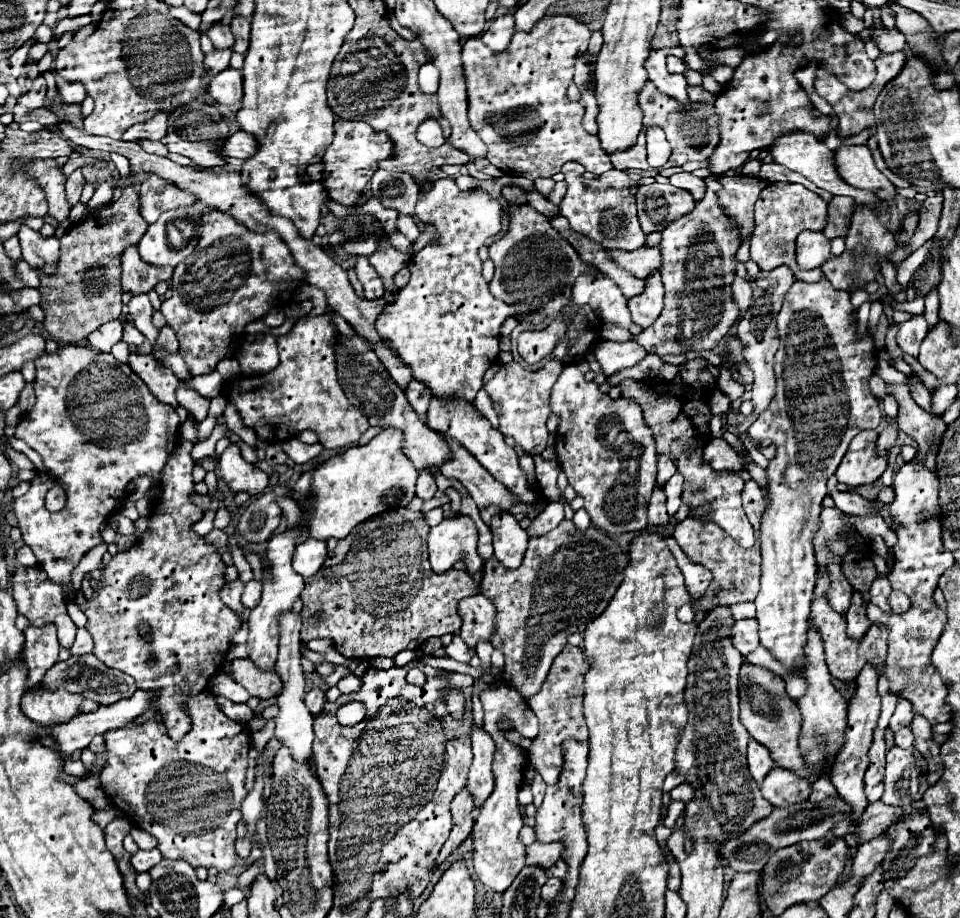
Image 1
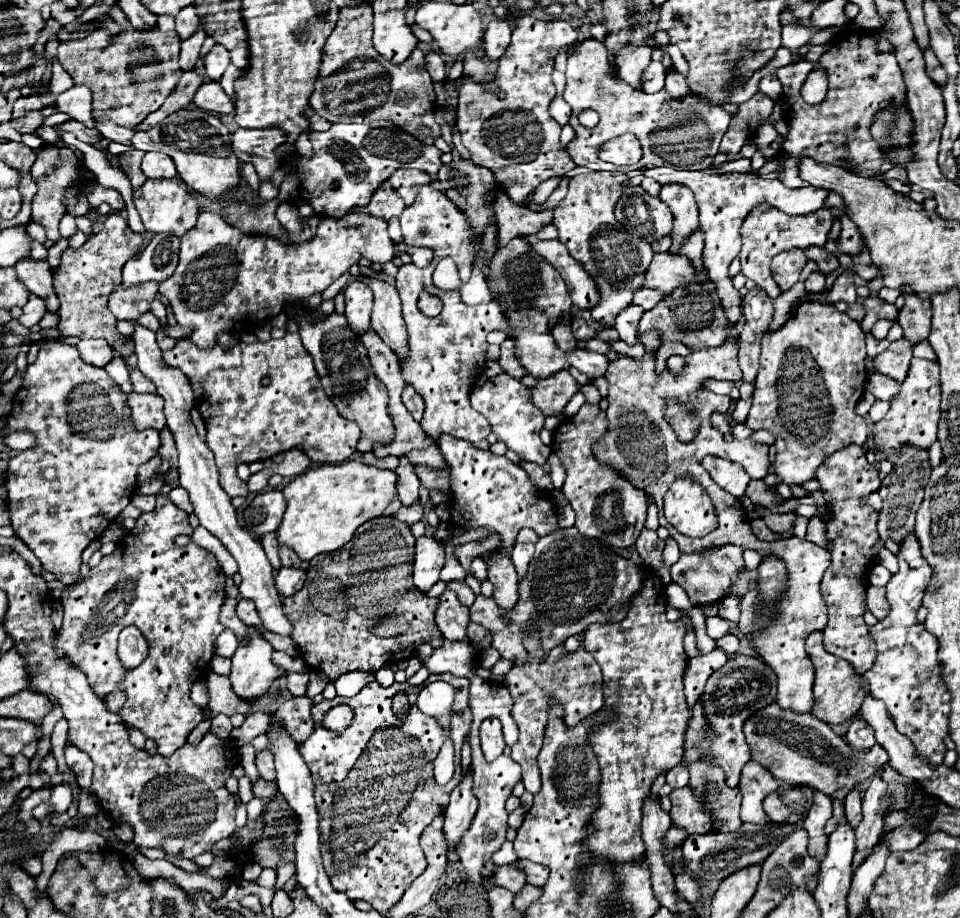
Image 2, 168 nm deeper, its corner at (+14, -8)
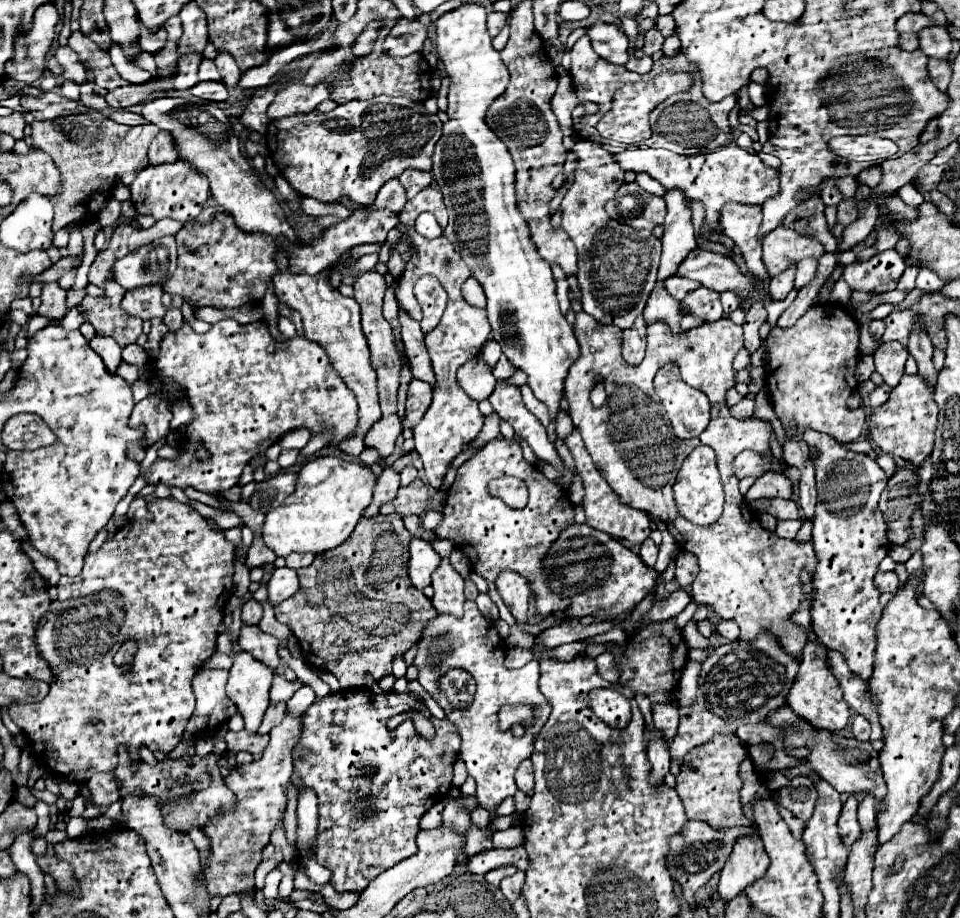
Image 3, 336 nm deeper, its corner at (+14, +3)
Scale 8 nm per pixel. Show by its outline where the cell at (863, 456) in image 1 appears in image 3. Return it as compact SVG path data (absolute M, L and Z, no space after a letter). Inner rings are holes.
M806 427L802 437L820 451L814 463L818 489L812 533L812 545L818 557L818 565L812 573L816 595L810 609L814 633L826 647L844 655L854 675L868 681L876 649L876 623L884 611L874 575L890 549L886 521L878 511L878 499L888 479L872 457L844 449L826 433L816 433Z

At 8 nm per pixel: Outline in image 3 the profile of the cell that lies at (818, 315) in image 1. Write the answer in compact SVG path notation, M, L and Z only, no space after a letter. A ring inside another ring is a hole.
M814 305L798 323L786 331L780 327L774 327L768 341L768 365L766 365L766 387L774 403L776 417L786 425L788 421L796 421L798 425L798 435L806 427L812 427L814 431L826 433L842 443L858 441L862 435L862 427L866 423L866 413L864 409L850 411L846 407L846 399L856 391L858 381L856 381L856 363L858 363L858 325L854 317L840 309L840 307L830 307L830 305Z

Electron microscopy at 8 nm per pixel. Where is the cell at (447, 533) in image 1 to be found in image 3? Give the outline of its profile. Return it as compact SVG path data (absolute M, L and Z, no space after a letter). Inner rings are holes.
M412 539L408 551L408 577L416 589L424 589L430 585L430 577L440 563L440 555L424 539Z

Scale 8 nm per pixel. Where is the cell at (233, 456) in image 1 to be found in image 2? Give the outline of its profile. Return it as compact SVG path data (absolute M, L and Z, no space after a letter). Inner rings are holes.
M288 332L280 342L240 342L230 350L222 350L218 344L210 350L198 350L192 342L178 340L162 358L168 366L180 368L192 384L196 408L208 430L206 444L216 456L220 486L230 498L250 494L247 483L236 473L240 462L236 448L270 446L276 456L302 444L308 458L318 464L344 462L356 450L360 428L344 420L326 396L314 360L302 346L298 334ZM264 378L268 378L268 384L262 382Z

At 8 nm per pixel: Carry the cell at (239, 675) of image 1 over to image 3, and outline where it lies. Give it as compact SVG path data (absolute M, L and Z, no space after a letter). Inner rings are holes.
M202 669L192 681L194 695L196 695L196 709L190 717L184 741L194 745L198 739L210 739L214 733L236 715L234 703L226 699L224 687L226 687L228 671L224 669Z

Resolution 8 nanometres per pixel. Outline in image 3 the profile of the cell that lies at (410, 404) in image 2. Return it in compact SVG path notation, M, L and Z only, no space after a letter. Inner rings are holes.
M412 379L408 387L408 399L406 399L406 419L402 423L404 429L412 429L426 413L426 409L432 403L432 387L424 381Z

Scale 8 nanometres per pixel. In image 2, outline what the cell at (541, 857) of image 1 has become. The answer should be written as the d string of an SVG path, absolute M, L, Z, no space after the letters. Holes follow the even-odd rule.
M506 864L506 866L500 866L496 870L496 886L502 886L502 888L508 888L510 892L518 892L522 890L522 886L526 886L526 872L522 868L516 868L514 864Z

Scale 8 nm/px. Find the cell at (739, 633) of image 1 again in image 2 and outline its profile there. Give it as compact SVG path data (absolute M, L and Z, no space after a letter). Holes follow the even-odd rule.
M726 634L726 636L716 640L716 646L720 650L724 650L728 656L734 656L738 652L738 648L740 648L740 640L734 634Z

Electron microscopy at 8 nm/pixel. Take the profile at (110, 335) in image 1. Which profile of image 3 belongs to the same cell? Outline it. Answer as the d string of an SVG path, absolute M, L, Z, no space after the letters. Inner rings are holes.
M100 335L98 337L94 337L92 341L90 341L90 347L102 357L102 361L104 361L104 365L106 365L106 371L110 371L110 373L116 373L116 369L118 369L118 365L122 363L122 357L120 357L120 347L118 347L118 343L114 343L114 339L102 339Z

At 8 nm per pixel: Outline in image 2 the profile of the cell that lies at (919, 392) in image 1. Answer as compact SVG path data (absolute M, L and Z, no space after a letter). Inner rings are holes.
M868 374L868 380L866 380L866 390L872 392L878 400L892 400L898 392L900 384L890 378L890 376L884 376L884 374Z

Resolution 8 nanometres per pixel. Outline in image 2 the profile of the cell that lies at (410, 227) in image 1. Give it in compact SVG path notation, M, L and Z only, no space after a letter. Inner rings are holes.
M202 212L196 220L196 226L182 236L180 262L176 272L160 284L160 294L172 306L174 318L180 326L192 328L192 334L184 340L194 342L198 348L212 348L218 334L222 332L240 332L246 328L256 328L264 320L270 320L274 314L284 310L286 304L294 300L306 300L312 294L324 292L334 280L344 272L352 270L360 258L368 258L372 264L390 262L400 250L396 242L388 236L384 218L374 218L368 214L346 214L344 218L320 218L318 232L312 240L302 244L282 244L270 236L248 236L238 228L230 226L216 212Z

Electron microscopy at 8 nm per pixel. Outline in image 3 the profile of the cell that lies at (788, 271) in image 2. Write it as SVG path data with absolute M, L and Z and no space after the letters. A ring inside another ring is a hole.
M794 267L788 269L788 271L782 273L782 275L772 277L768 297L770 297L772 301L782 301L782 299L786 299L786 295L792 291L792 287L794 287Z

